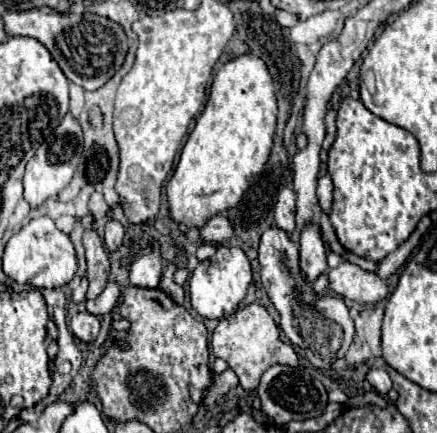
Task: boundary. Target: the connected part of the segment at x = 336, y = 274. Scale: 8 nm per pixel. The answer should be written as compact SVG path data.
M341 262L337 268L327 272L329 290L341 298L371 306L387 296L387 284L375 272L365 272L355 264Z

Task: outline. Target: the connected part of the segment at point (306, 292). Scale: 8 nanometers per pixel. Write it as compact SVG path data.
M271 226L263 232L259 242L259 264L261 264L261 284L281 314L283 332L289 340L303 348L311 364L319 370L329 370L335 360L341 360L353 342L353 320L349 318L349 308L341 298L317 296L305 282L299 270L297 244L289 240L287 232Z

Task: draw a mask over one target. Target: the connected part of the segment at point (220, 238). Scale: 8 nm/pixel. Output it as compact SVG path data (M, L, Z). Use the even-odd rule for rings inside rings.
M211 216L201 228L199 228L199 236L203 238L203 242L213 242L213 244L223 244L233 236L233 226L227 218L223 216Z

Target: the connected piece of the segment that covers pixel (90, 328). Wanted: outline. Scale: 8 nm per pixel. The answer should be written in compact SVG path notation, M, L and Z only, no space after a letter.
M77 312L69 320L69 330L81 342L93 342L99 334L99 320L89 312Z

